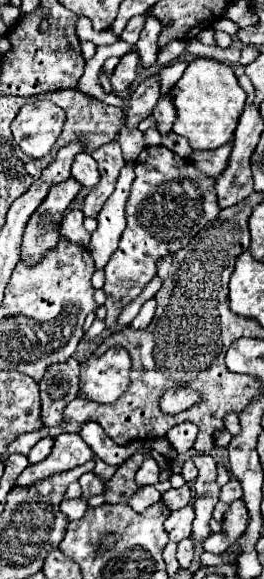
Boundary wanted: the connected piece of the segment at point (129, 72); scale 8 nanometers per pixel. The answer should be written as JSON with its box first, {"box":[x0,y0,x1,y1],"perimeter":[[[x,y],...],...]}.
{"box":[112,51,138,91],"perimeter":[[[130,51],[124,57],[120,57],[120,63],[116,71],[112,73],[112,87],[114,91],[126,91],[132,81],[136,79],[136,67],[138,67],[138,53]]]}

